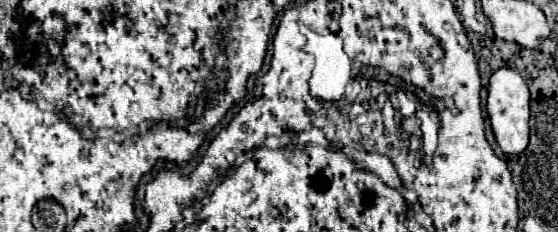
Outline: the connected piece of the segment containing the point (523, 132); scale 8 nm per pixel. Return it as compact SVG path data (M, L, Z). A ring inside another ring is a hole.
M502 67L492 73L490 85L488 85L488 103L486 103L488 119L494 129L494 137L500 145L500 149L506 155L518 155L528 145L528 119L530 119L530 93L526 81L520 77L516 69Z

